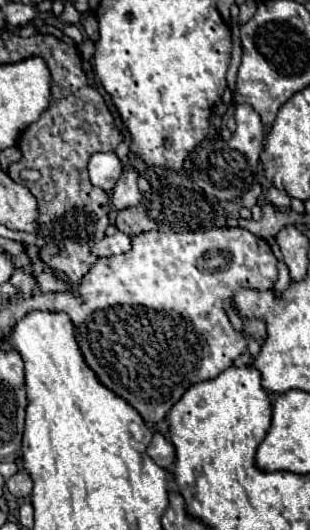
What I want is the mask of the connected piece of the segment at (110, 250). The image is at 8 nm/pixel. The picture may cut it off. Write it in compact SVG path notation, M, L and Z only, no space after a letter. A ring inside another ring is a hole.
M116 232L114 236L110 238L104 238L102 242L96 242L94 245L94 254L96 256L111 256L113 254L122 254L130 248L130 236L122 234L122 232Z

